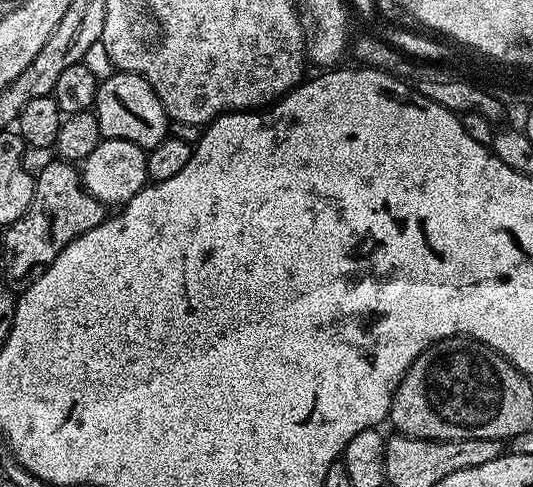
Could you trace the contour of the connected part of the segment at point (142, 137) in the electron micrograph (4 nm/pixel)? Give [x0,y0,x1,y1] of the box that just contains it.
[94,73,169,148]

